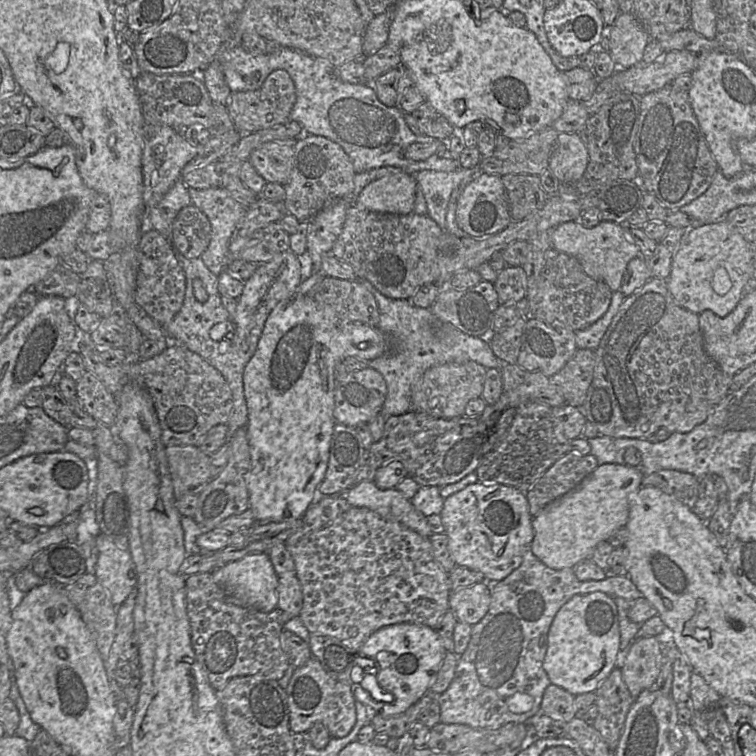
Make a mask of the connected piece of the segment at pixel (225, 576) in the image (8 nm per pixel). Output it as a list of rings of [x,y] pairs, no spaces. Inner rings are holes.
[[[266,552],[246,555],[215,569],[211,573],[214,582],[222,587],[237,605],[267,613],[277,608],[279,576]]]

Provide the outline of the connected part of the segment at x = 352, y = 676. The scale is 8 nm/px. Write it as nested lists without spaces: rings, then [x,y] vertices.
[[[311,634],[309,646],[312,657],[321,663],[329,676],[349,685],[352,690],[365,676],[363,667],[355,664],[358,652],[346,647],[341,641],[321,634]]]

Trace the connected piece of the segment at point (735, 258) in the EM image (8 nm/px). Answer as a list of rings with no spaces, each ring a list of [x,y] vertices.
[[[725,220],[686,229],[667,279],[668,289],[677,304],[696,314],[711,310],[725,317],[737,306],[743,288],[753,275],[754,246]]]

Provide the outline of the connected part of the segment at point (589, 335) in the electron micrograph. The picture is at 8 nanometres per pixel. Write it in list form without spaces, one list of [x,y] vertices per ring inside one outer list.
[[[620,290],[614,291],[605,314],[589,327],[574,331],[577,349],[597,349],[624,299],[625,296]]]

